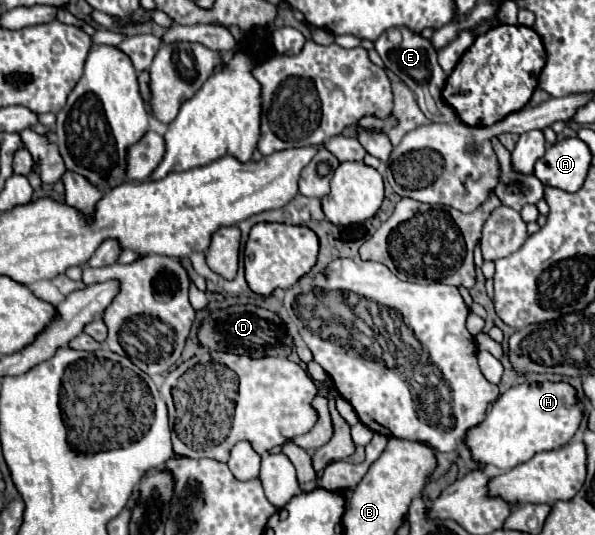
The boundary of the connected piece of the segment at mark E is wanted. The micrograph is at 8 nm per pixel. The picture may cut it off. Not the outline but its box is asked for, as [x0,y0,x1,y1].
[375,28,459,122]

